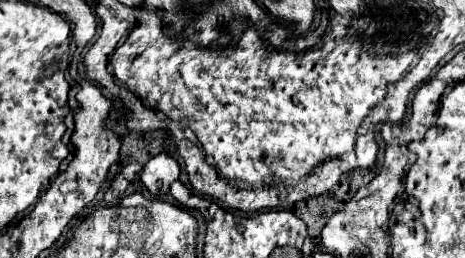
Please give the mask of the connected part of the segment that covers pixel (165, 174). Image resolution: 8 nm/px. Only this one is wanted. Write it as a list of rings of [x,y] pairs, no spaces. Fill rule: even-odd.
[[[161,153],[161,155],[153,157],[153,159],[143,167],[143,171],[139,173],[139,177],[141,177],[143,185],[145,185],[153,195],[157,195],[157,193],[168,193],[169,183],[175,181],[175,179],[179,179],[179,173],[181,173],[179,163],[177,163],[173,157]],[[157,181],[163,181],[161,189],[157,187]]]

